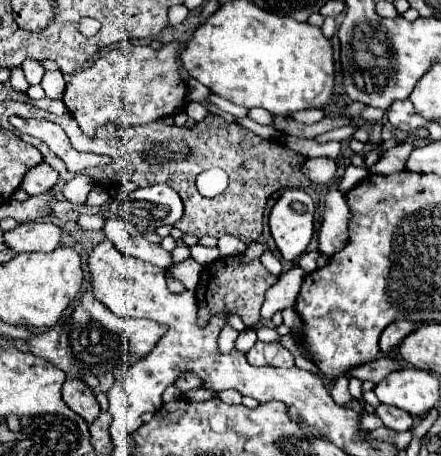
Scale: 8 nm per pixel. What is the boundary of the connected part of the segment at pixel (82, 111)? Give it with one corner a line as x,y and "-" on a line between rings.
182,42
164,44
160,50
152,50
150,46
120,46
120,48
112,50
112,52
108,52
106,56
98,58
96,62
92,62
90,66
86,66
84,70
78,70
78,72
72,76
72,80
66,84
66,90
64,90
64,98
62,98
62,100
64,100
66,108
70,110
70,114
76,118
76,122
80,124
80,128
82,128
84,132
90,132
90,136
92,136
92,132
96,130
96,126
104,126
104,124
108,124
108,122
120,122
120,124
148,124
148,122
154,122
154,120
162,120
164,116
174,116
174,114
178,114
178,112
184,110
186,96
188,96
188,86
186,86
186,82
184,82
182,76
180,76
180,68
182,68
182,64
180,64
180,52
182,52
182,48
184,48

